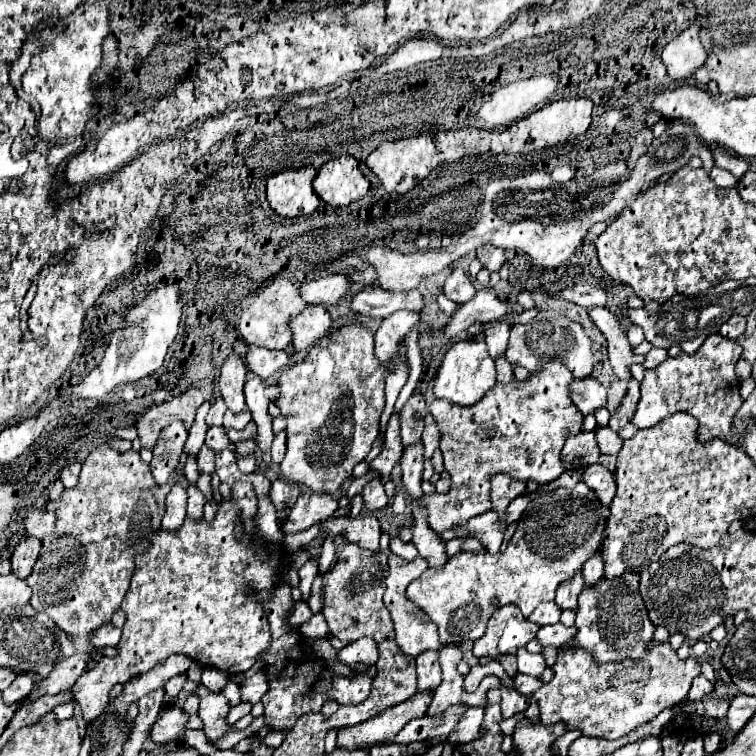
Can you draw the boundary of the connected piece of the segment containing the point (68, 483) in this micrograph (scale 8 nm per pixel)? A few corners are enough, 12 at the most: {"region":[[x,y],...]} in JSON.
{"region":[[80,464],[66,466],[60,474],[66,488],[76,486]]}

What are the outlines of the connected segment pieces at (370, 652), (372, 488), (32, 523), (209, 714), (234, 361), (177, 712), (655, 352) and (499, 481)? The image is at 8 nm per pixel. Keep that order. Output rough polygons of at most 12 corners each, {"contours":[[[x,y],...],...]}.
{"contours":[[[358,638],[344,650],[340,660],[376,664],[378,644],[372,638]],[[380,478],[362,490],[364,504],[384,508],[390,502]],[[51,511],[28,515],[26,534],[44,538],[56,522]],[[202,684],[194,690],[200,698],[198,716],[206,738],[230,732],[226,714],[230,702],[224,694]],[[230,354],[218,378],[226,406],[238,414],[246,408],[246,366]],[[166,710],[152,726],[150,740],[166,744],[182,732],[188,714]],[[652,348],[646,354],[644,368],[656,368],[668,358],[664,348]],[[510,474],[492,478],[492,510],[506,506],[524,492],[526,484]]]}

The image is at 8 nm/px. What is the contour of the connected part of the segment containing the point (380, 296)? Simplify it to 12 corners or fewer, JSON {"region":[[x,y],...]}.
{"region":[[366,286],[352,296],[356,314],[384,320],[396,310],[422,312],[418,289],[388,294]]}

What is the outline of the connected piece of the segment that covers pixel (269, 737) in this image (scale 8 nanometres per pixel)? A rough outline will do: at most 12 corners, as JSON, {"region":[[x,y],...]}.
{"region":[[270,731],[264,738],[265,745],[276,749],[282,744],[286,731]]}

